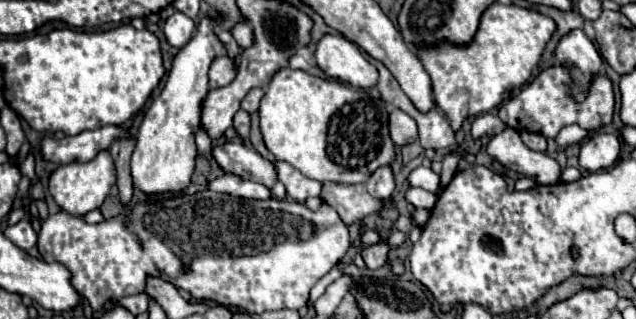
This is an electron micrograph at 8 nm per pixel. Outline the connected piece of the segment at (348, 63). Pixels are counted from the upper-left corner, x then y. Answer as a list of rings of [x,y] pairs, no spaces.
[[[323,35],[315,51],[317,67],[341,83],[355,89],[369,89],[377,85],[377,69],[363,57],[357,45],[341,35]]]

